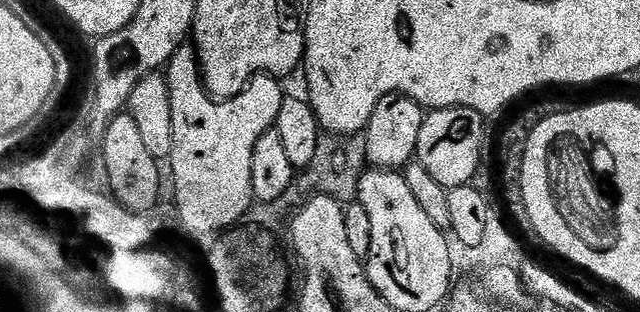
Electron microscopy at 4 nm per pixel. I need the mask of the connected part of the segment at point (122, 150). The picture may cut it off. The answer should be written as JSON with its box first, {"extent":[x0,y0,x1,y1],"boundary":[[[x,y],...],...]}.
{"extent":[101,112,161,213],"boundary":[[[128,112],[114,116],[105,129],[101,144],[101,156],[105,159],[105,172],[109,175],[108,191],[123,207],[133,212],[148,213],[157,204],[161,196],[161,168],[159,160],[152,156],[143,137],[139,134],[139,126]]]}

